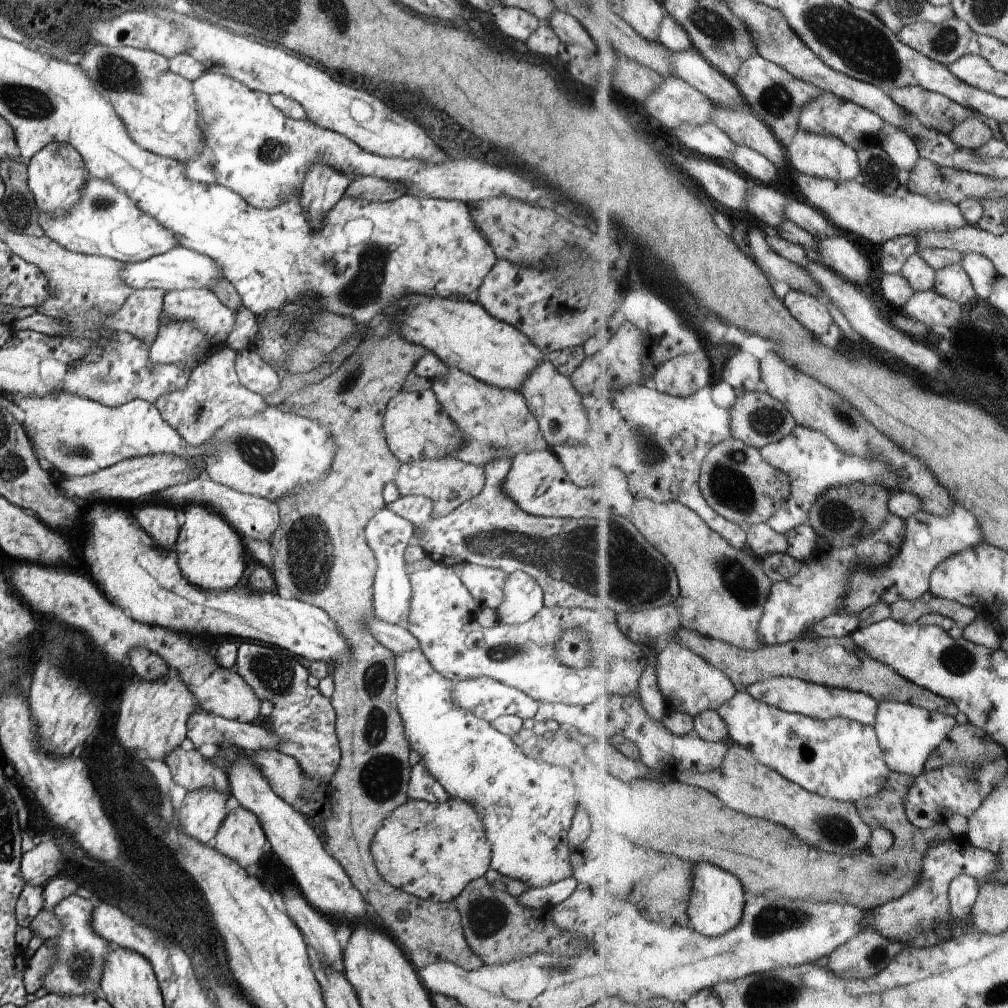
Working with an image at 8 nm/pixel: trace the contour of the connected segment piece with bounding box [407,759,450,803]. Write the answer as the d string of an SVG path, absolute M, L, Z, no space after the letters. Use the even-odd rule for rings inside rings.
M422 759L416 765L410 766L407 796L433 803L444 802L450 797L445 788L430 774Z

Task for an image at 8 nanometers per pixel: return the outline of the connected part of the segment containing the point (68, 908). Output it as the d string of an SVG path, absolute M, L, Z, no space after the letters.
M74 893L63 898L54 908L58 919L61 920L63 928L61 934L55 939L44 941L47 945L57 950L55 963L49 969L49 973L43 978L43 986L50 993L56 995L86 995L95 991L99 986L103 971L104 959L112 950L112 944L100 938L92 930L90 919L94 902L80 897Z

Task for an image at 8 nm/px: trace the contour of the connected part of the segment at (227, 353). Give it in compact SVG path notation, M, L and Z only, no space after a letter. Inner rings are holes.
M219 347L205 362L194 368L184 391L160 397L155 402L164 422L176 429L176 432L192 446L200 446L212 439L214 433L232 417L248 418L262 412L268 406L263 396L253 393L239 381L235 358L235 352L230 347Z

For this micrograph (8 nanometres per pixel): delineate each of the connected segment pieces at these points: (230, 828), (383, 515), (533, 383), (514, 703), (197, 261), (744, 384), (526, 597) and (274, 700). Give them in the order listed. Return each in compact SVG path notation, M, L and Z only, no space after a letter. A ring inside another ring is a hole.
M238 806L227 813L213 838L212 847L246 869L262 860L267 844L267 836L257 816Z
M387 506L381 508L366 525L367 543L375 552L377 573L374 582L374 618L391 625L406 628L410 616L411 598L413 595L411 582L406 572L405 550L409 545L415 526L405 518L392 512Z
M548 358L538 363L538 366L524 379L520 390L525 398L530 412L538 421L541 433L547 444L568 444L578 447L586 445L589 420L583 407L581 394L572 384L571 377L561 374Z
M487 676L457 682L455 688L452 688L452 698L458 709L473 714L490 724L504 715L516 715L522 720L534 719L540 707L540 702L535 701L526 693Z
M176 246L168 252L150 257L142 262L127 263L121 272L128 286L136 289L160 289L165 291L184 289L209 289L218 280L223 279L221 270L209 256L200 254L192 249Z
M739 352L730 360L730 364L727 364L724 380L738 388L742 395L745 392L757 391L758 384L763 380L762 364L763 359L756 354Z
M514 571L507 576L504 585L504 598L502 604L498 606L499 620L502 623L513 625L516 623L525 623L530 620L544 606L543 588L540 583L524 571Z
M250 641L239 642L235 666L236 672L253 688L256 696L263 703L270 705L270 726L281 740L278 750L293 756L308 778L316 783L328 784L341 761L341 748L335 731L337 716L331 699L324 696L319 687L312 687L308 684L309 669L300 664L294 655L288 656L287 650L264 644L252 644Z

